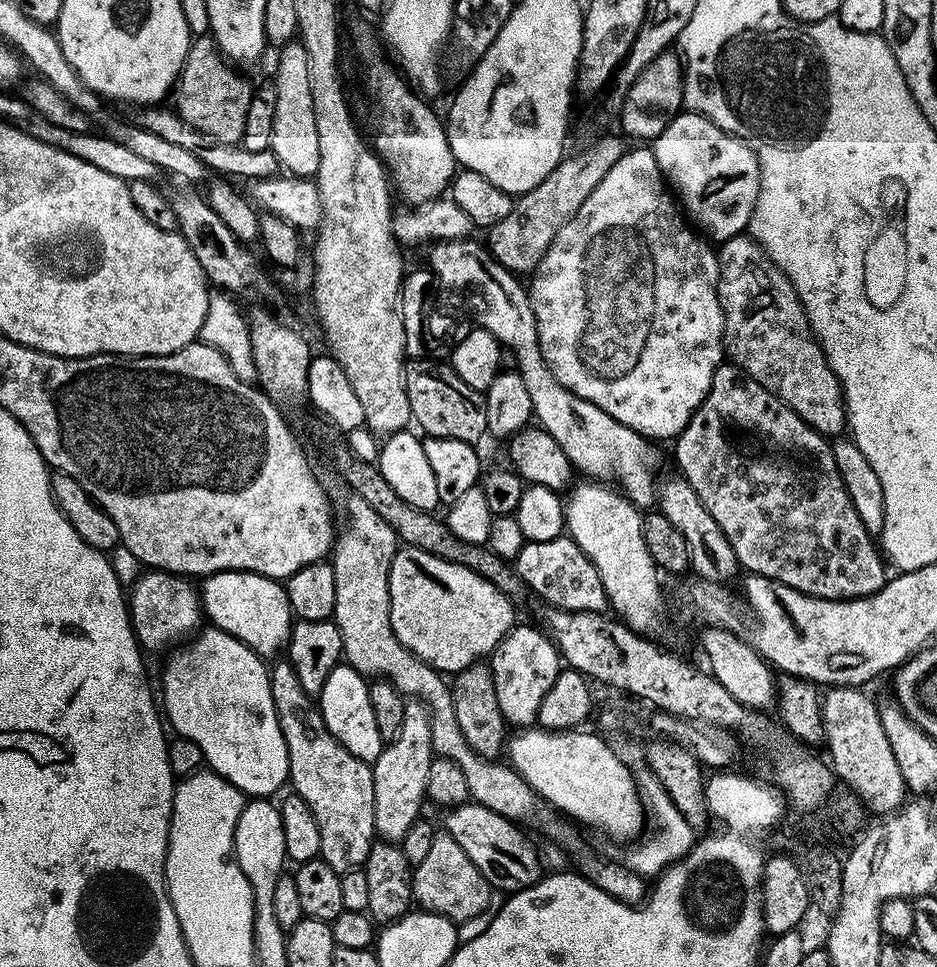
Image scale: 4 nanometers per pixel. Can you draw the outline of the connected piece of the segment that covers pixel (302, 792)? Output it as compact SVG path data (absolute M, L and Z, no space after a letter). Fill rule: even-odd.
M277 659L268 677L278 726L288 751L291 791L310 806L310 814L318 822L319 859L325 860L338 874L363 869L378 836L374 820L374 778L369 761L350 754L340 739L330 734L317 701L302 686L291 660Z

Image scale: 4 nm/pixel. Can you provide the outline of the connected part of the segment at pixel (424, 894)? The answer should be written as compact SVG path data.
M436 834L432 839L426 858L414 868L412 890L417 901L420 900L429 912L437 912L456 924L464 923L488 908L494 891L492 885L482 878L478 866L466 858L466 850L454 842L447 834Z

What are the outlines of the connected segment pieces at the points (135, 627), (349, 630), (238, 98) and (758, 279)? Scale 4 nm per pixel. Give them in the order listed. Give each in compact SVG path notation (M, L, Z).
M148 570L145 573L145 576L137 578L132 592L130 588L127 605L132 618L132 631L136 633L136 643L141 649L148 651L149 648L150 651L156 652L175 640L183 641L191 637L201 627L202 601L197 589L191 588L187 579L159 570Z
M335 477L335 482L325 487L325 495L331 505L340 504L341 516L338 516L338 552L330 558L330 567L335 574L334 622L339 626L343 638L345 661L353 669L364 676L370 674L386 674L396 686L396 690L403 692L408 684L408 672L412 672L412 664L406 663L411 651L397 640L390 622L389 596L389 566L397 552L404 546L397 534L388 526L378 512L357 496L350 496L350 489L341 477Z
M204 34L197 40L195 37L188 45L184 67L180 69L174 85L174 112L205 137L221 144L239 145L244 139L246 114L250 110L254 84L246 77L239 76L235 67L232 69L227 66L232 67L220 55L211 35Z
M741 234L723 241L719 245L720 281L718 294L724 311L724 342L726 352L745 372L749 372L766 390L770 390L794 414L804 419L805 425L824 432L827 428L836 428L845 423L843 390L836 377L836 372L828 365L820 341L810 331L808 315L804 313L790 278L776 263L768 257L764 247L751 235Z

